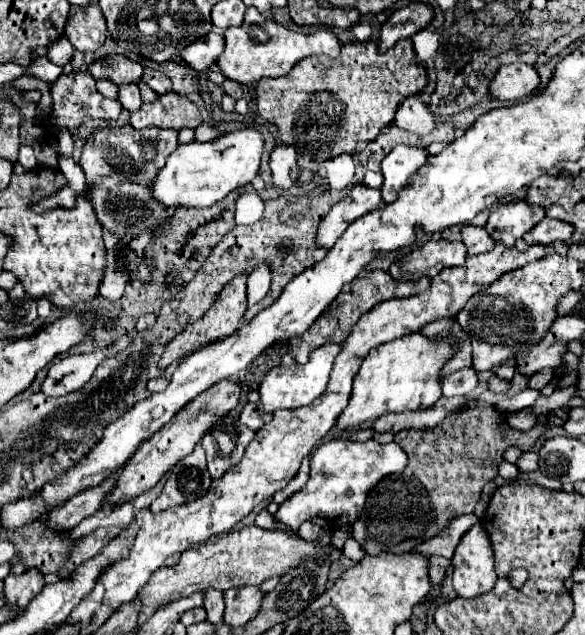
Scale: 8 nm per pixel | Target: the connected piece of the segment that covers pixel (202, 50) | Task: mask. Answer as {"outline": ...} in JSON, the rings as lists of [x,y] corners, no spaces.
{"outline":[[[210,32],[202,40],[196,40],[194,44],[188,44],[182,50],[182,58],[188,66],[192,66],[198,72],[204,72],[210,68],[218,56],[224,52],[224,36]]]}

